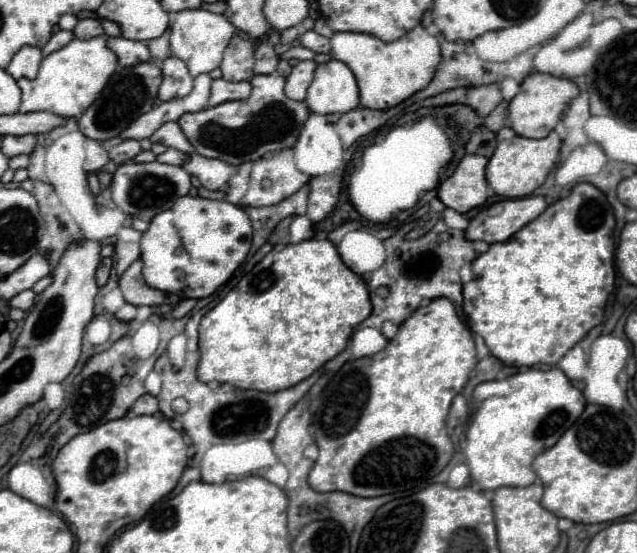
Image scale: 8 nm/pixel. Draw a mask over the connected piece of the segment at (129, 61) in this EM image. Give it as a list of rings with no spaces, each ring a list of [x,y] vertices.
[[[109,37],[107,47],[111,47],[111,51],[115,51],[115,55],[119,57],[119,63],[123,67],[133,67],[137,63],[151,59],[147,45],[141,41],[131,41],[125,37]]]

